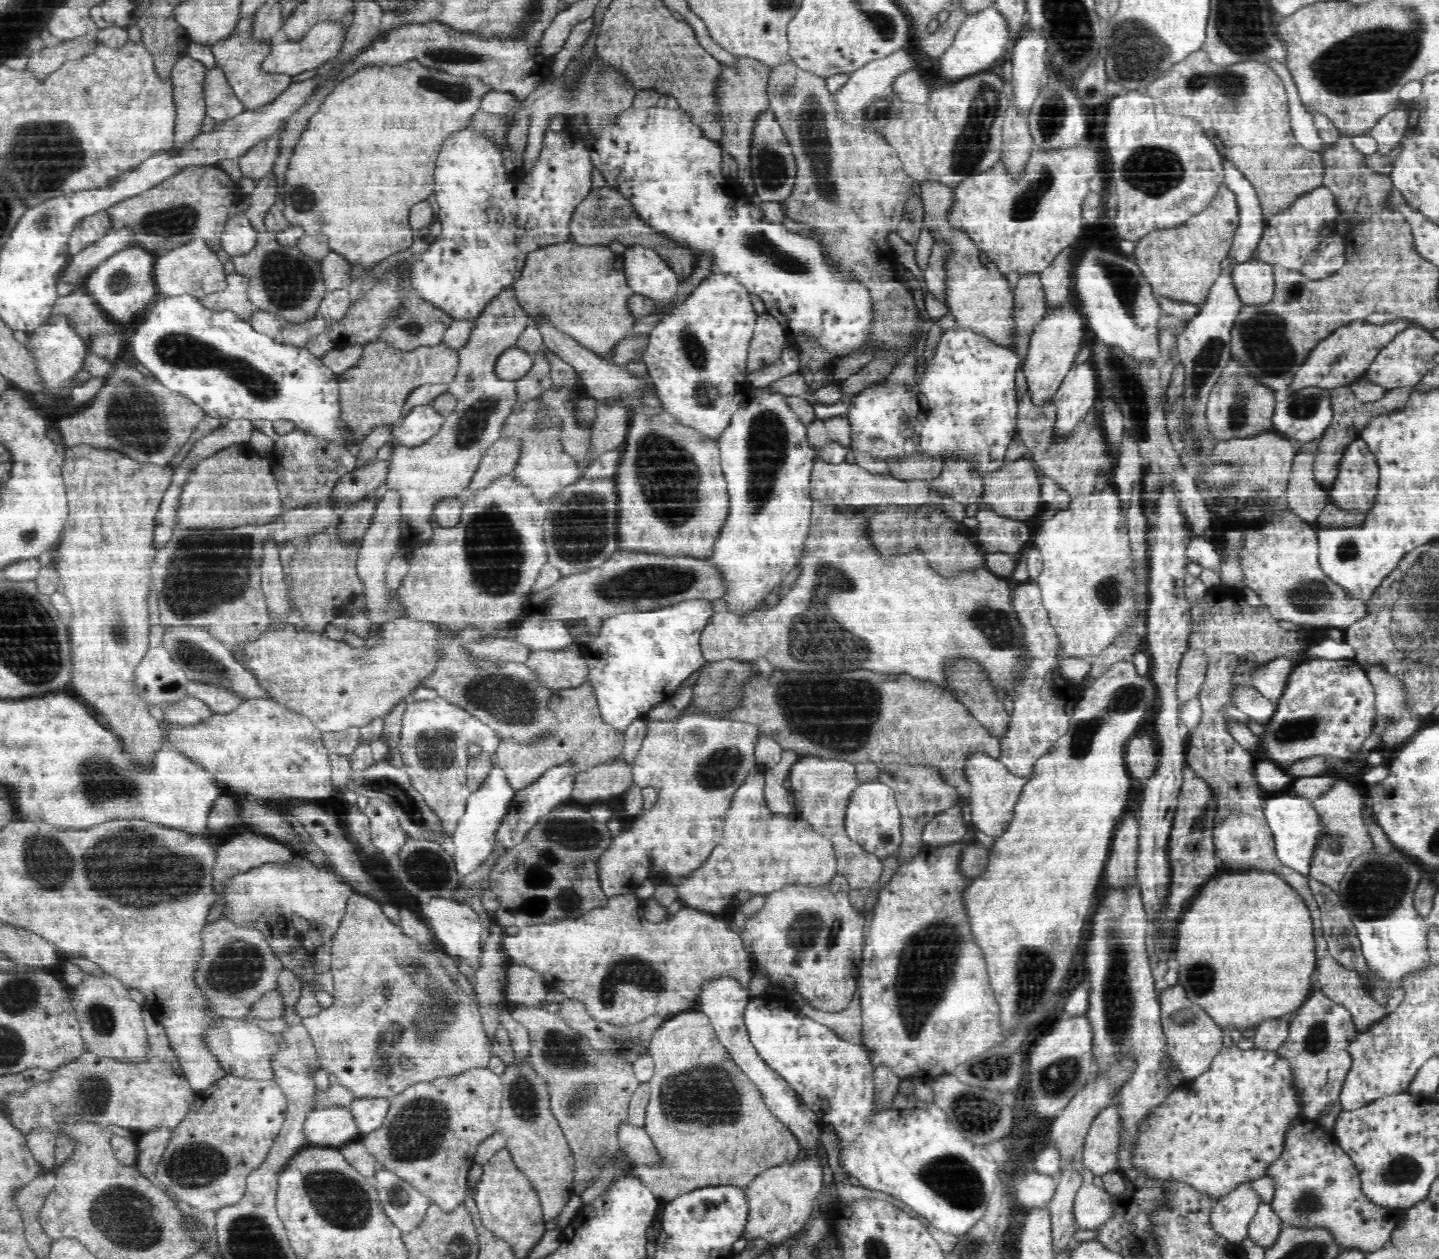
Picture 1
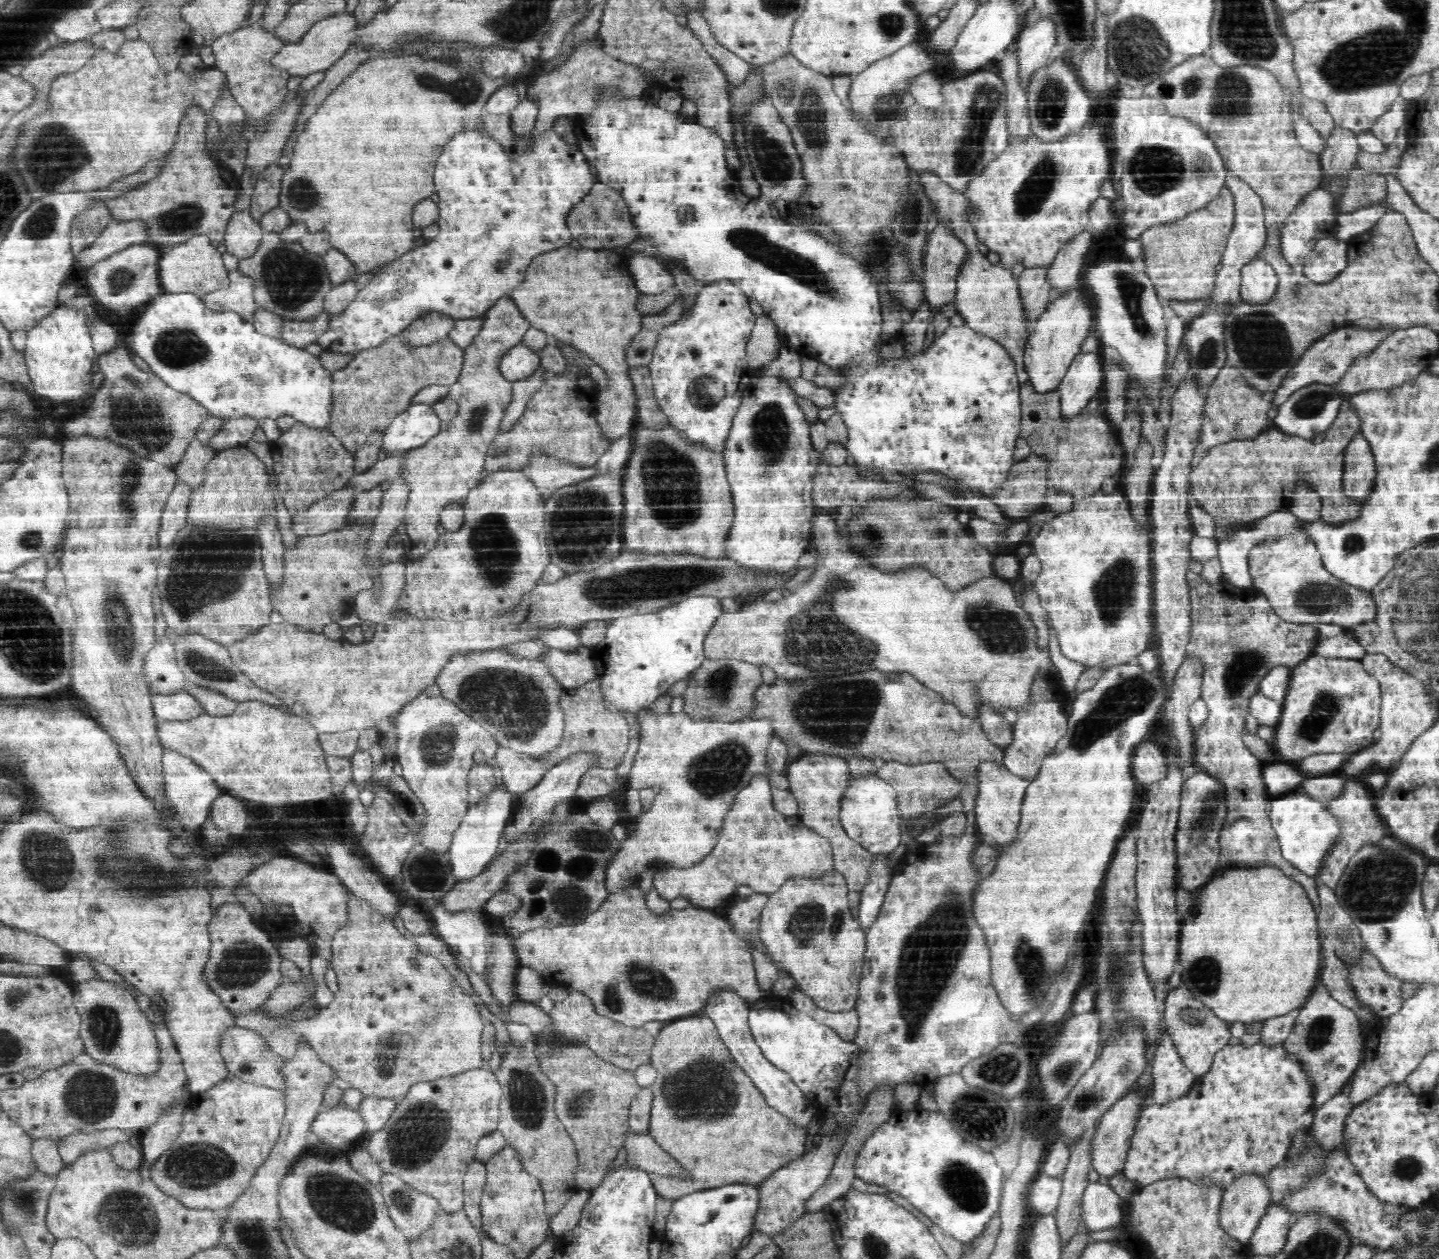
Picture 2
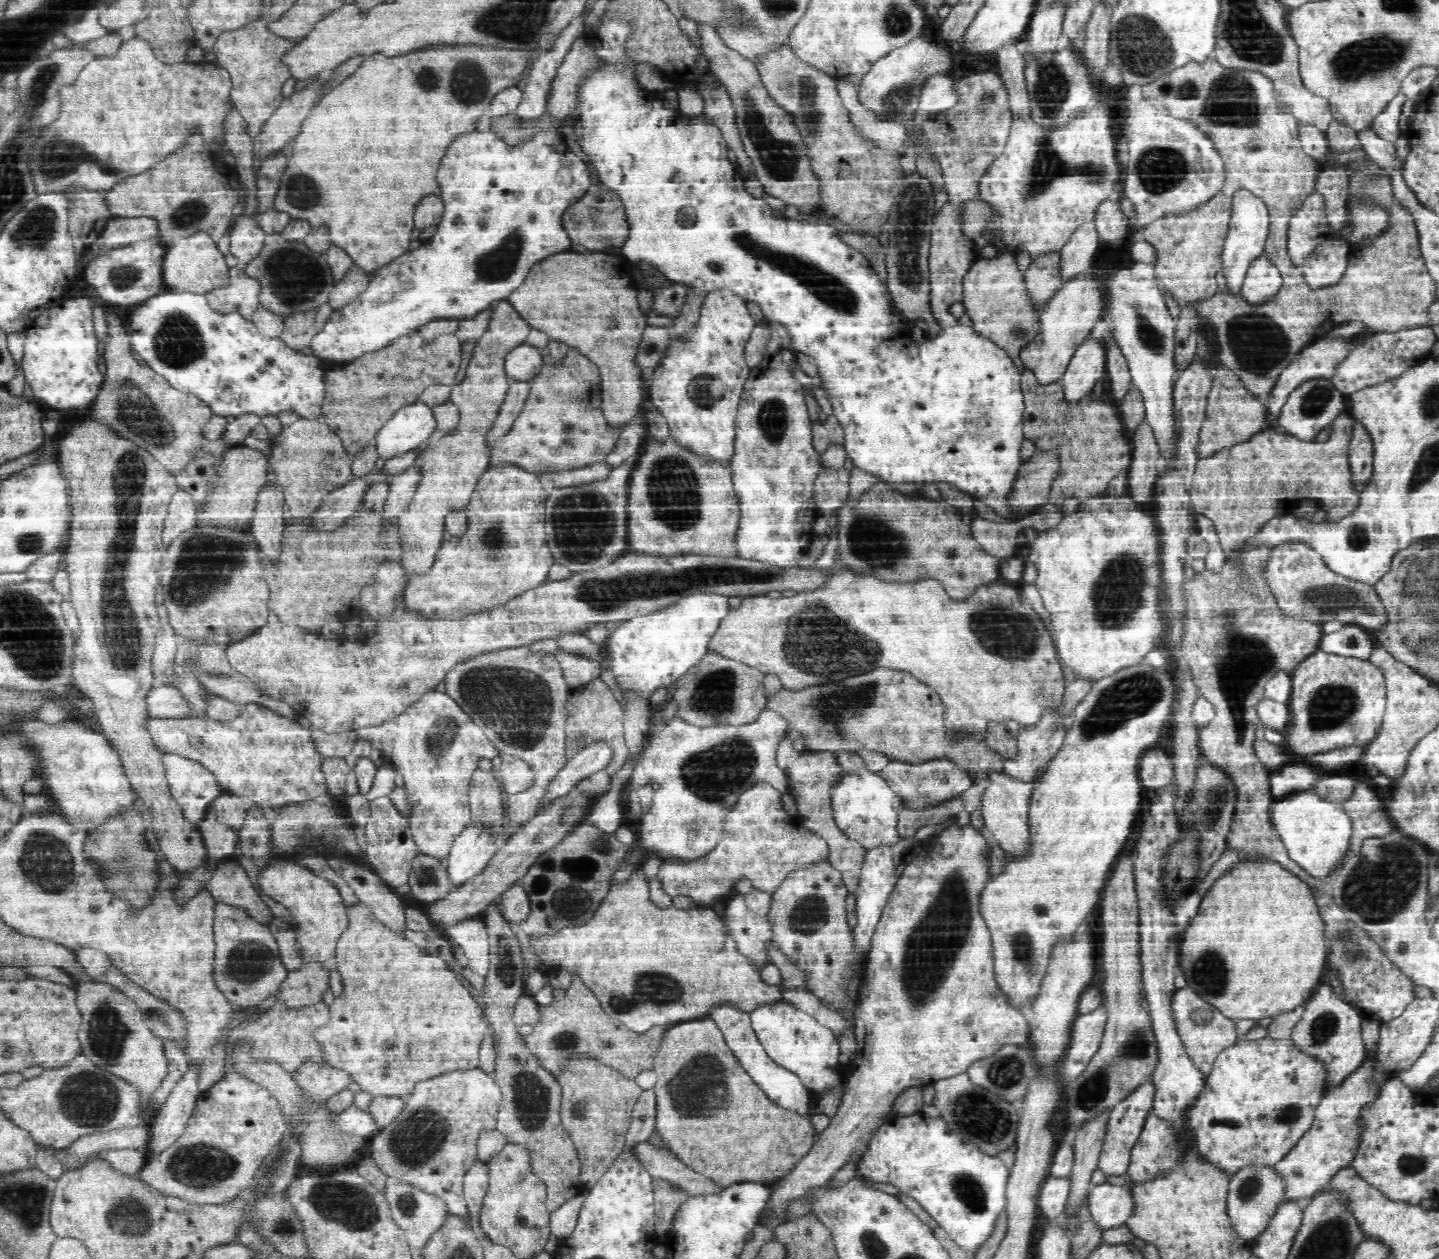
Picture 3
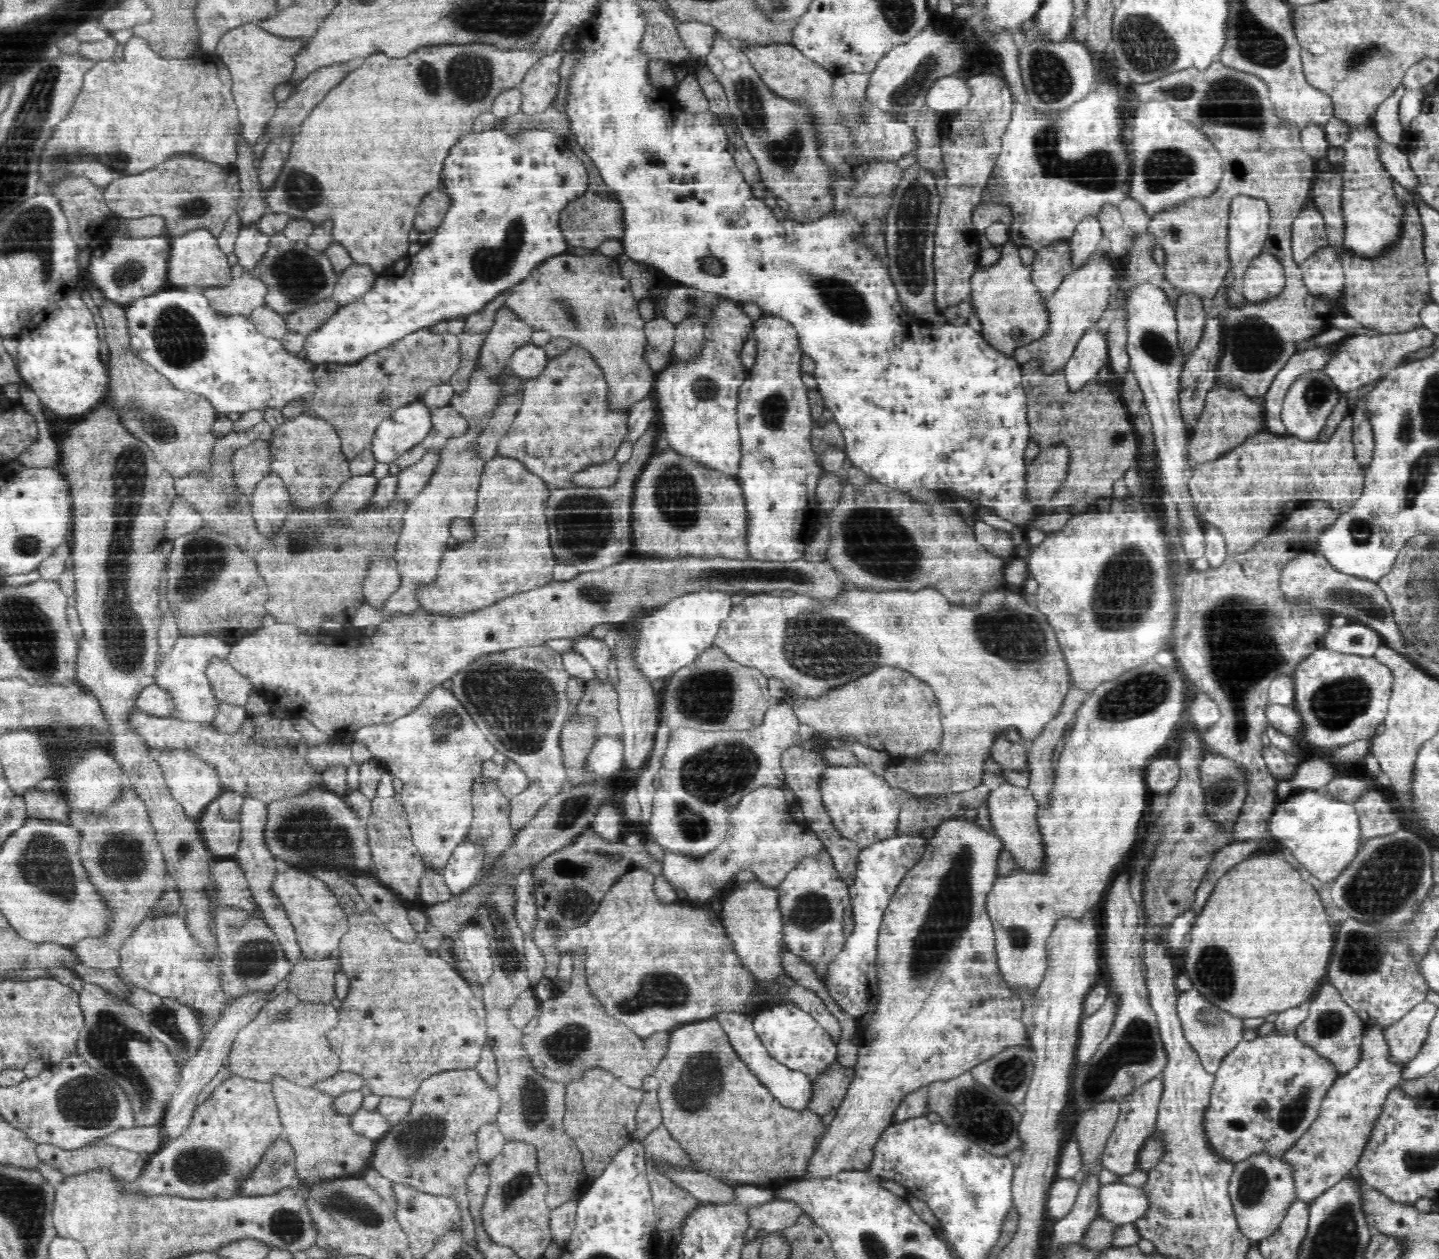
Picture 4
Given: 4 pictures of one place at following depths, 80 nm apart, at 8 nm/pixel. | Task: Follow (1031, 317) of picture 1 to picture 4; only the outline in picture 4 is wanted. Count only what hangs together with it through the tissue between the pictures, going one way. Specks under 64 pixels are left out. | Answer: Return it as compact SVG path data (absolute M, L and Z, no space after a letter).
M1058 238L1035 251L1032 264L1033 281L1046 298L1075 269L1070 243L1070 238Z

